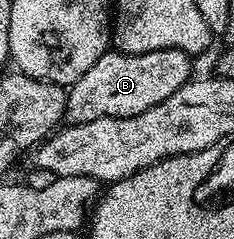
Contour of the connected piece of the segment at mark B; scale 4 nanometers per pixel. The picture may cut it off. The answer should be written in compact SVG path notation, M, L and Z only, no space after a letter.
M111 49L84 73L76 82L69 84L66 96L66 119L70 123L100 121L104 117L132 117L168 101L176 89L190 82L191 56L180 49L160 49L143 55L125 55L124 52Z

